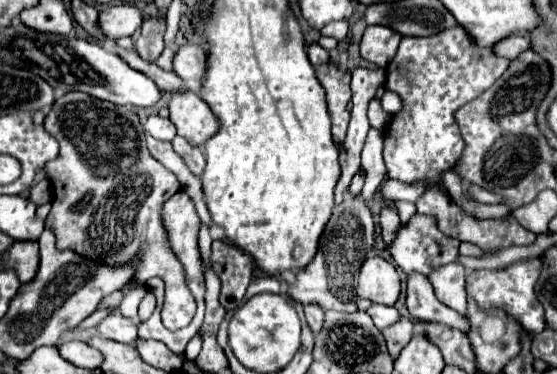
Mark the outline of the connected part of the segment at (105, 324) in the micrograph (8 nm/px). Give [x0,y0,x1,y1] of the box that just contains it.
[97,312,139,342]

